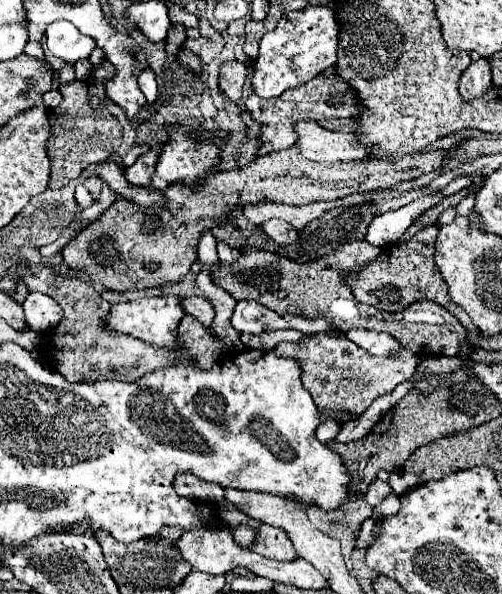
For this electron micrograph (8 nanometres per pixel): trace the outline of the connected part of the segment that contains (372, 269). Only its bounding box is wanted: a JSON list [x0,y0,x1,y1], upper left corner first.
[343,226,479,358]

